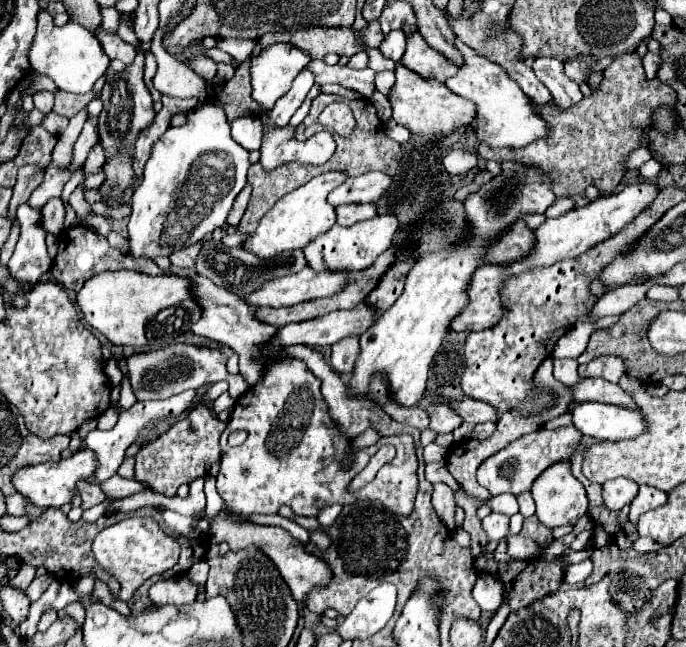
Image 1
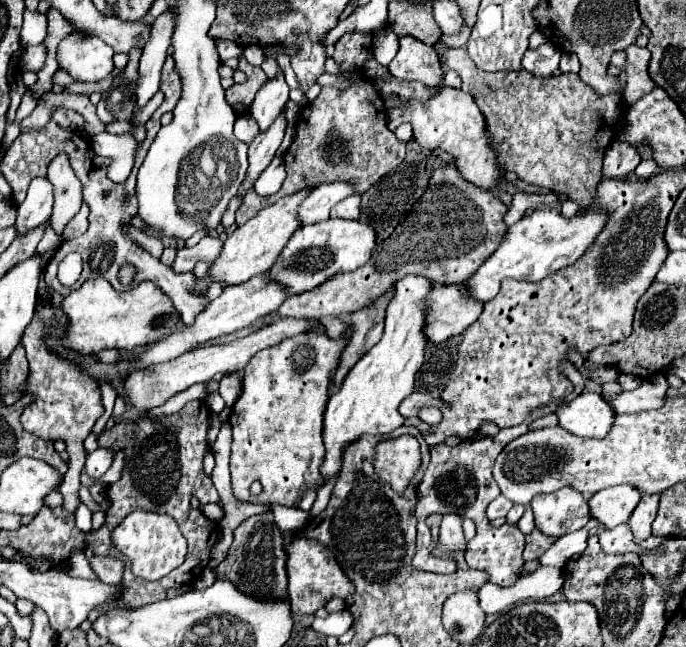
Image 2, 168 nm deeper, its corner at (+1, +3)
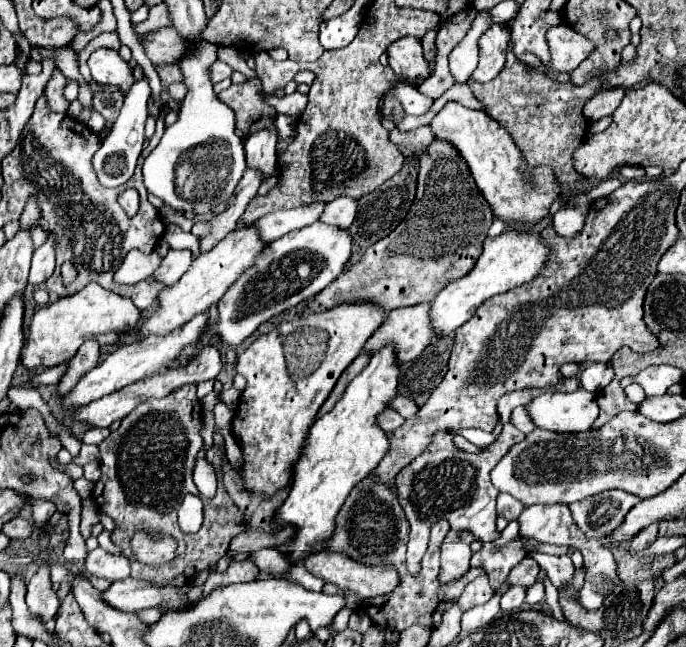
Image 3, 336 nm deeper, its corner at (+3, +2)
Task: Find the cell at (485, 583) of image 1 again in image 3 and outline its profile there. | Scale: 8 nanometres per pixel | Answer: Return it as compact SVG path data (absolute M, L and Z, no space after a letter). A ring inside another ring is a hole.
M511 586L511 588L501 596L501 610L503 610L503 614L521 610L523 600L525 600L525 592L527 592L527 590L521 590L521 586Z

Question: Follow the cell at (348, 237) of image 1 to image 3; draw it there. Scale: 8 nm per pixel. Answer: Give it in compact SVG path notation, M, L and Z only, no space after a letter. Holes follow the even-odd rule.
M315 222L309 228L293 230L269 246L255 258L253 266L247 268L233 286L225 292L225 298L217 302L219 318L213 326L207 320L207 328L199 342L187 346L181 356L173 360L173 364L161 366L155 374L163 374L163 370L171 366L187 366L205 346L213 346L213 336L217 336L223 344L237 348L241 346L261 324L269 322L273 316L281 314L283 310L289 310L297 306L299 302L313 298L319 294L325 286L329 286L343 270L345 262L351 256L351 234L347 230L341 230L337 226L329 226L323 222Z

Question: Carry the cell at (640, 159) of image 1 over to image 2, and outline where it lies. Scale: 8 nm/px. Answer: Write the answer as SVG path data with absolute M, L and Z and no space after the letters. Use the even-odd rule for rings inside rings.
M615 141L605 153L605 163L603 163L603 173L605 177L621 179L627 177L629 173L635 171L635 167L641 163L639 153L633 149L633 145L627 141Z

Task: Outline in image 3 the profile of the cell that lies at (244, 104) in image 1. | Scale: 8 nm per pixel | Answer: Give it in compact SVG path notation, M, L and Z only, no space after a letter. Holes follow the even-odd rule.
M221 46L221 48L219 48L219 60L227 62L233 70L237 70L237 72L245 74L247 78L253 78L253 76L255 76L255 72L245 64L245 60L241 60L241 58L239 58L237 50L233 50L233 48L225 48L225 46Z

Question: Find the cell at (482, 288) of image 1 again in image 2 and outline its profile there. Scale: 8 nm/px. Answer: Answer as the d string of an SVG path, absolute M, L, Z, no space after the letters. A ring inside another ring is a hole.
M467 283L435 285L429 297L427 311L427 339L431 343L463 333L483 311L483 301L475 301Z

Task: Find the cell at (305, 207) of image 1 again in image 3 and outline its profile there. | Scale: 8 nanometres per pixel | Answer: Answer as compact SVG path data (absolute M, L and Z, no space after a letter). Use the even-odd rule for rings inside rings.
M243 226L233 230L229 236L225 236L217 246L213 246L209 252L197 256L191 264L191 268L181 276L181 280L173 286L165 286L157 298L157 308L155 312L143 320L139 326L139 338L145 336L167 336L175 328L185 326L193 316L207 312L211 304L217 304L219 298L225 294L225 290L237 280L237 276L247 270L257 254L261 254L265 242L257 236L253 226Z

